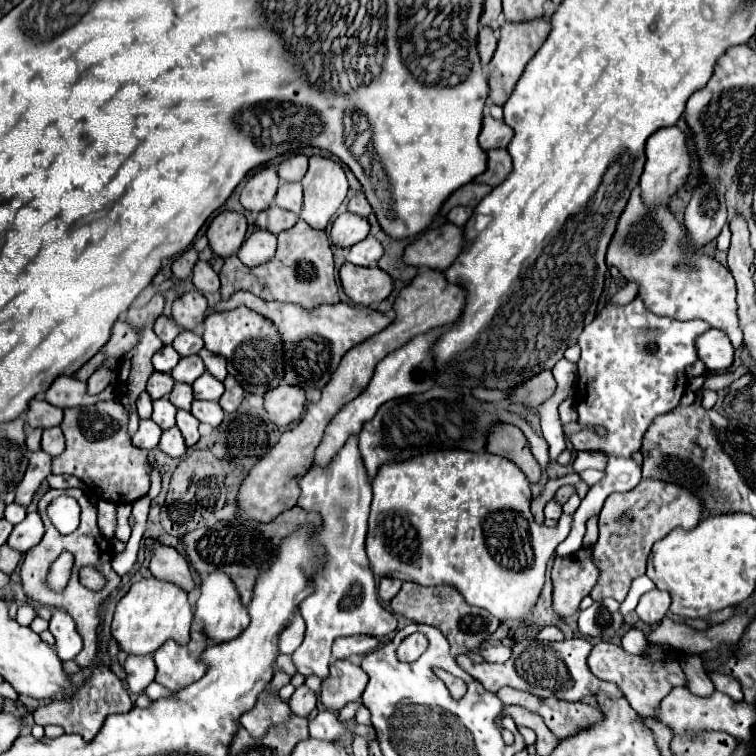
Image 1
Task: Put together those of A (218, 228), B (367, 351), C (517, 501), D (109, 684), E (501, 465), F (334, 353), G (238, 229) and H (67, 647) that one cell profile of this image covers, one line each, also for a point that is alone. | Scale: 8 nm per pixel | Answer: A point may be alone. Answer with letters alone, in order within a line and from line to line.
A G
B
C E
D
F
H

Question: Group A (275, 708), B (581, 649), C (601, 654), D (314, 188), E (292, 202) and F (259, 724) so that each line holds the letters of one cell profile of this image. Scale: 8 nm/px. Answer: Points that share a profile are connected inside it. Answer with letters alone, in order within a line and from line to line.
A F
B
C
D
E

